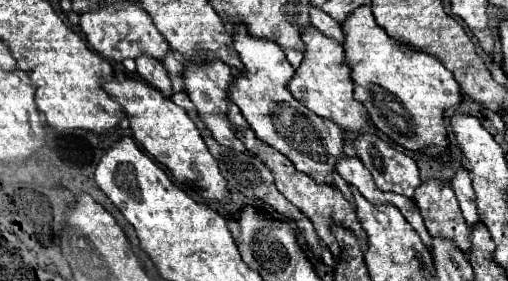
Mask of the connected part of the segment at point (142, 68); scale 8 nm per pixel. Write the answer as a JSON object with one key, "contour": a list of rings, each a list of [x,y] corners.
{"contour":[[[140,56],[136,60],[136,68],[138,68],[136,70],[138,78],[142,78],[152,88],[156,88],[158,92],[162,92],[166,98],[170,98],[174,94],[172,86],[170,86],[170,78],[168,78],[164,66],[158,64],[158,60],[150,60],[150,56]]]}

